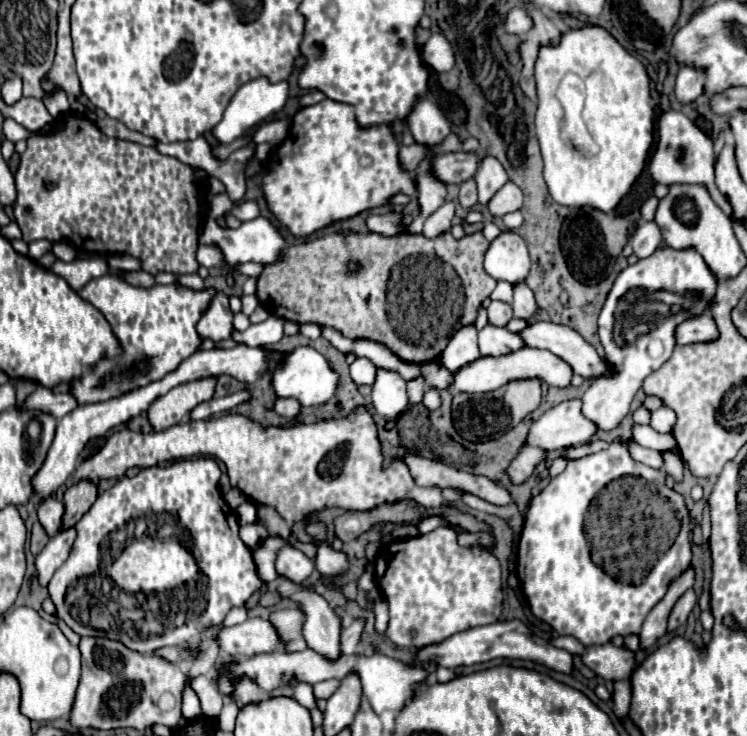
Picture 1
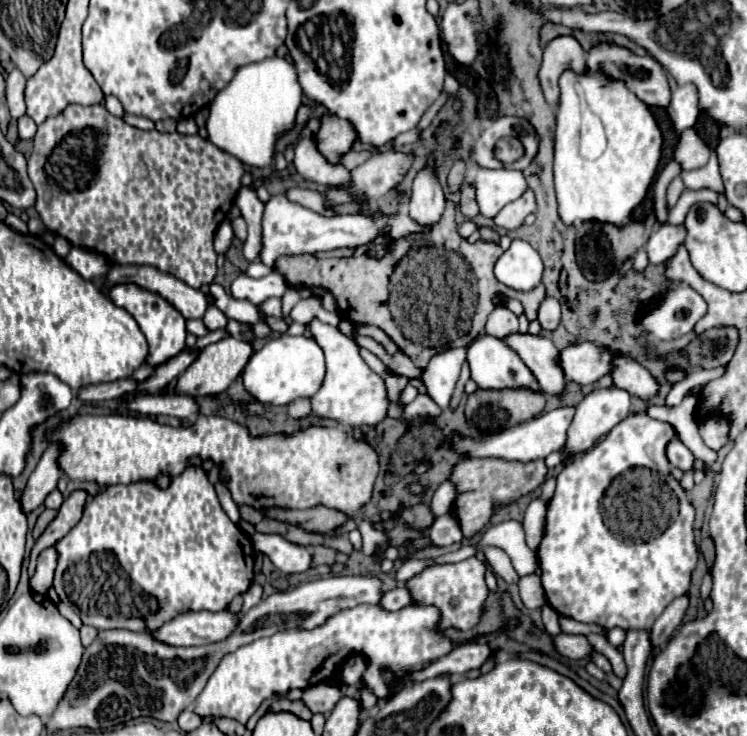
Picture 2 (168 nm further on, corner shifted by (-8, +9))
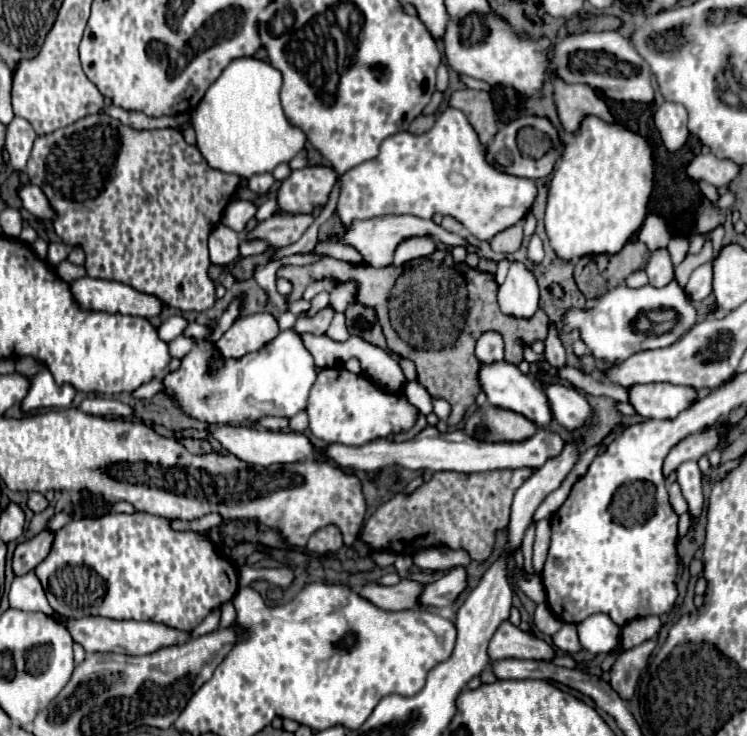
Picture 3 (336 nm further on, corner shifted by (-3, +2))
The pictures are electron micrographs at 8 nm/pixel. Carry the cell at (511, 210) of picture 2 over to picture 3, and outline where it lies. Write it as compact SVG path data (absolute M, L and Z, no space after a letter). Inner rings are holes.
M523 218L523 222L517 222L515 226L509 226L507 230L503 230L503 234L497 234L491 240L491 248L495 252L503 252L503 254L519 250L521 240L523 240L523 224L525 224L525 220L527 218Z

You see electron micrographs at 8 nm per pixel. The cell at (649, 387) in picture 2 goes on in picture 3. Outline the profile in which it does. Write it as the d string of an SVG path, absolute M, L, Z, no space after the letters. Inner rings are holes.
M667 382L635 384L627 388L629 402L643 418L675 418L695 402L695 390Z

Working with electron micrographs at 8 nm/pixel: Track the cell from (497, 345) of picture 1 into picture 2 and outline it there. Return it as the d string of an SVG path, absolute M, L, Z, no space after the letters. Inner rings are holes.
M516 333L502 341L508 343L508 347L512 347L520 355L526 367L534 373L544 393L562 397L566 387L566 377L560 367L560 351L554 347L554 343L548 337Z

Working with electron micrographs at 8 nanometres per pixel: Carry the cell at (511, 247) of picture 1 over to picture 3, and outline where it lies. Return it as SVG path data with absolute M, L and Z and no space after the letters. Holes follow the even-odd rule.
M511 262L509 274L497 292L499 306L515 318L531 318L539 308L539 284L525 262Z

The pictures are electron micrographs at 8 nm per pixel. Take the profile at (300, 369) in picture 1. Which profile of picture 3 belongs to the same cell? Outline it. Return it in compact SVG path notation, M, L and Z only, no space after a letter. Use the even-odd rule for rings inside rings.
M293 328L279 332L261 350L239 360L215 358L211 364L211 356L215 356L213 346L197 340L193 350L181 360L181 368L163 378L167 396L175 396L175 404L189 416L205 422L257 422L259 416L291 418L305 410L309 390L317 378L317 366Z

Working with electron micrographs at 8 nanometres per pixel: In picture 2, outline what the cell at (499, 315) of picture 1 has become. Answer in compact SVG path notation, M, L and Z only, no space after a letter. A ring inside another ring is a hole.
M498 307L496 311L492 311L488 315L484 331L486 331L486 335L492 335L496 339L504 339L518 331L518 317L510 309Z

